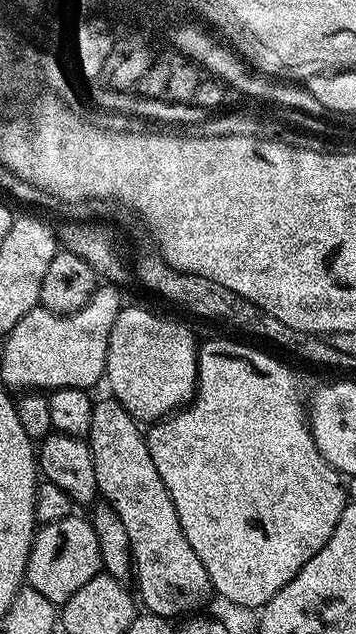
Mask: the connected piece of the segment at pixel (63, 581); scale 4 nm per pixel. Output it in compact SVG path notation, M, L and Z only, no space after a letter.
M72 515L36 528L35 537L31 540L25 581L30 589L40 592L56 607L61 607L80 587L85 587L89 579L98 575L102 567L97 531L93 531L86 516Z

